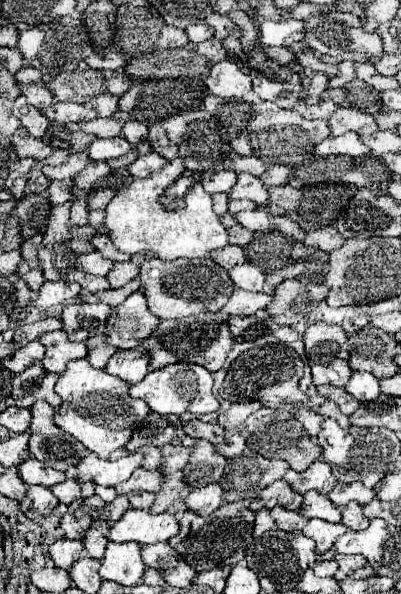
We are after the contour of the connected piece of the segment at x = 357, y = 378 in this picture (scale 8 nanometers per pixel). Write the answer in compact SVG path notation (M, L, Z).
M353 372L349 378L349 384L345 384L345 390L357 398L359 402L369 402L379 396L379 380L369 372Z

